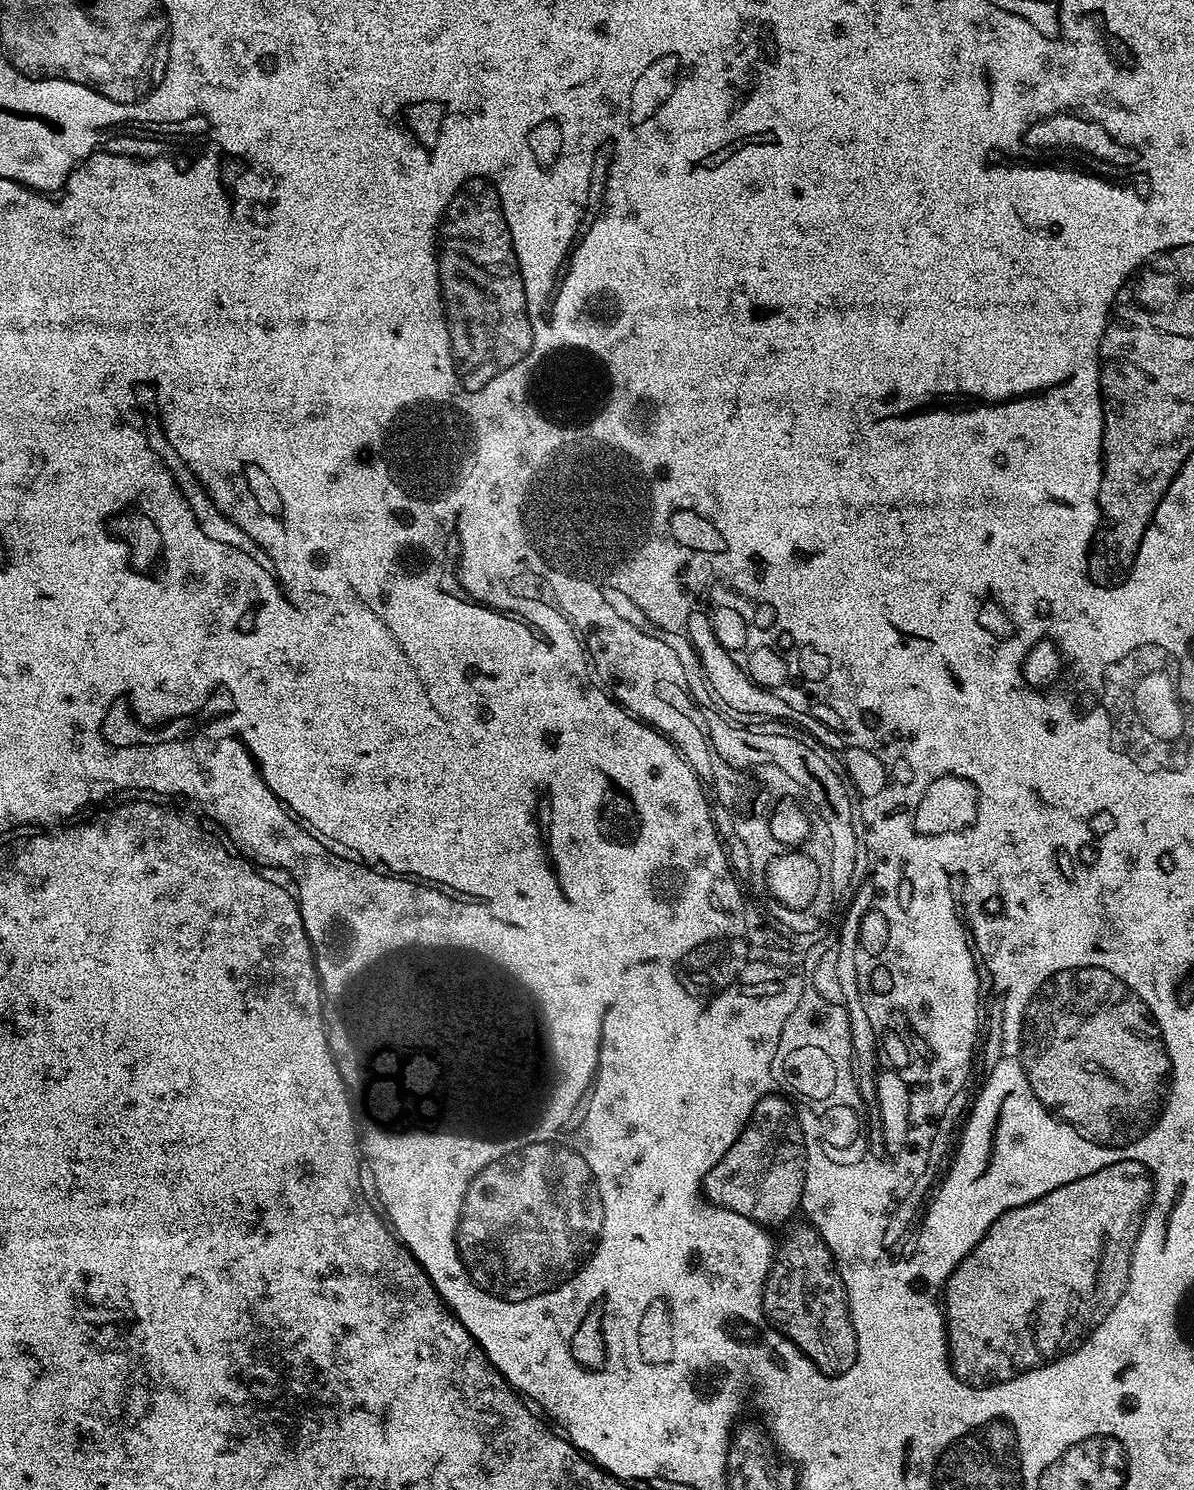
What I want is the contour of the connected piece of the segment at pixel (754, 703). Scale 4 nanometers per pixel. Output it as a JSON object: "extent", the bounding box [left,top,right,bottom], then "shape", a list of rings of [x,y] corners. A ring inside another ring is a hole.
{"extent":[682,610,835,736],"shape":[[[699,610],[689,612],[682,632],[692,644],[704,644],[704,668],[712,668],[712,684],[720,684],[720,692],[728,692],[728,700],[744,700],[744,708],[768,708],[768,716],[792,716],[792,724],[808,724],[808,732],[824,732],[824,736],[833,736],[835,731],[830,730],[830,726],[820,724],[812,712],[800,712],[800,708],[792,708],[792,704],[786,703],[786,695],[755,684],[752,677],[734,662],[722,642],[718,642],[706,613]]]}

